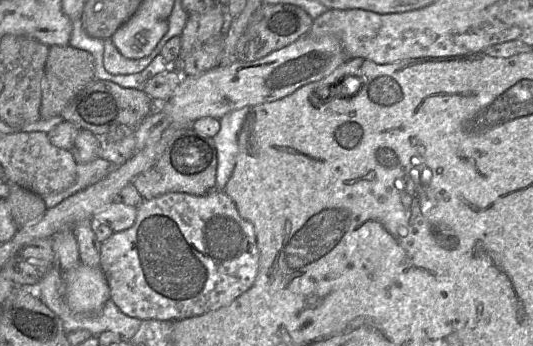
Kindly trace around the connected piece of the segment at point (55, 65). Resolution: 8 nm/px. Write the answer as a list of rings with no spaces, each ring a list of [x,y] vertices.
[[[49,46],[42,84],[40,119],[48,120],[59,116],[65,106],[95,79],[94,57],[91,53],[72,46]]]

